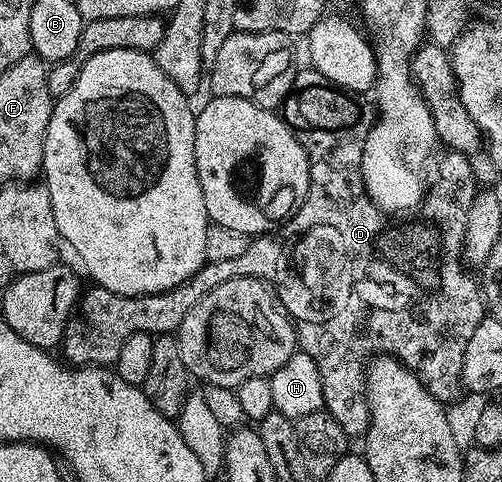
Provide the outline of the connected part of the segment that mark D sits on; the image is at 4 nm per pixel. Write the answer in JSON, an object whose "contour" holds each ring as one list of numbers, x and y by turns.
{"contour":[[304,68,297,69,296,78,292,82,292,91,284,98,282,117,284,123,291,128,296,139,300,141,302,148,306,152,310,180,308,181,307,196,296,208,292,217,287,219,278,229,253,237,248,243,246,252,242,252,242,256,238,256,234,260,207,261,198,273,190,276,188,282,183,282,181,286,175,286,166,292,122,296,121,294,110,292,101,286,95,284,89,285,89,290,87,287,81,293,76,304,76,309,73,310,67,324,64,325,64,337,62,339,62,351,64,350,64,355,62,355,63,361,73,368,77,366,111,367,118,360,118,352,122,352,122,344,130,336,145,332,155,332,157,335,162,335,179,331,182,320,186,320,186,312,190,308,194,308,194,304,198,304,198,300,202,300,202,296,206,296,206,292,218,288,218,284,222,284,231,278,258,278,274,287,275,297,278,299,281,307,287,310,289,318,296,323,296,337,299,349,303,353,310,355,314,360,314,364,318,364,318,376,322,376,324,410,340,425,342,432,347,434,349,439,359,439,368,430,369,412,367,392,365,390,365,373,373,356,392,355,393,358,404,363,420,378,422,385,429,390,433,397,443,404,451,404,460,398,462,394,466,348,470,344,470,336,474,336,474,328,478,328,478,324,484,321,486,317,484,291,481,283,478,281,477,275,475,278,470,271,464,270,468,268,466,268,466,263,463,259,466,220,478,193,476,170,472,167,473,159,467,154,459,154,457,150,448,150,445,153,445,158,442,159,443,157,441,157,439,159,439,162,441,161,440,182,434,183,433,186,431,183,430,189,425,193,424,201,418,207,418,213,412,216,417,216,417,218,412,218,409,222,400,222,395,226,394,223,388,222,392,221,389,215,373,204,372,197,366,192,364,181,362,180,360,165,362,164,362,152,364,151,364,137,370,132,374,121,374,106,371,101,363,102,360,98,363,97,359,93,344,90,338,84,326,80,326,76,322,76,322,72,311,68,305,68,305,70]]}

